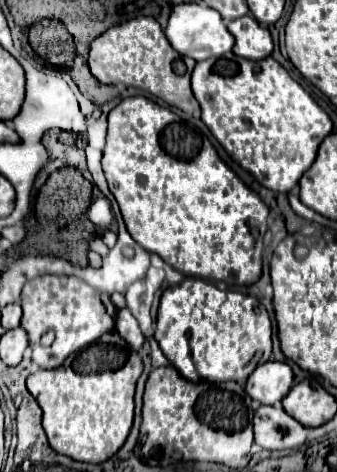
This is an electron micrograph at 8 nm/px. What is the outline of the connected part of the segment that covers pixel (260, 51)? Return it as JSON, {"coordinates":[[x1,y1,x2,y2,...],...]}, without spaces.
{"coordinates":[[242,16,228,24,234,36,234,52,248,60,262,60,272,54,272,38,266,28,262,28,256,18]]}

